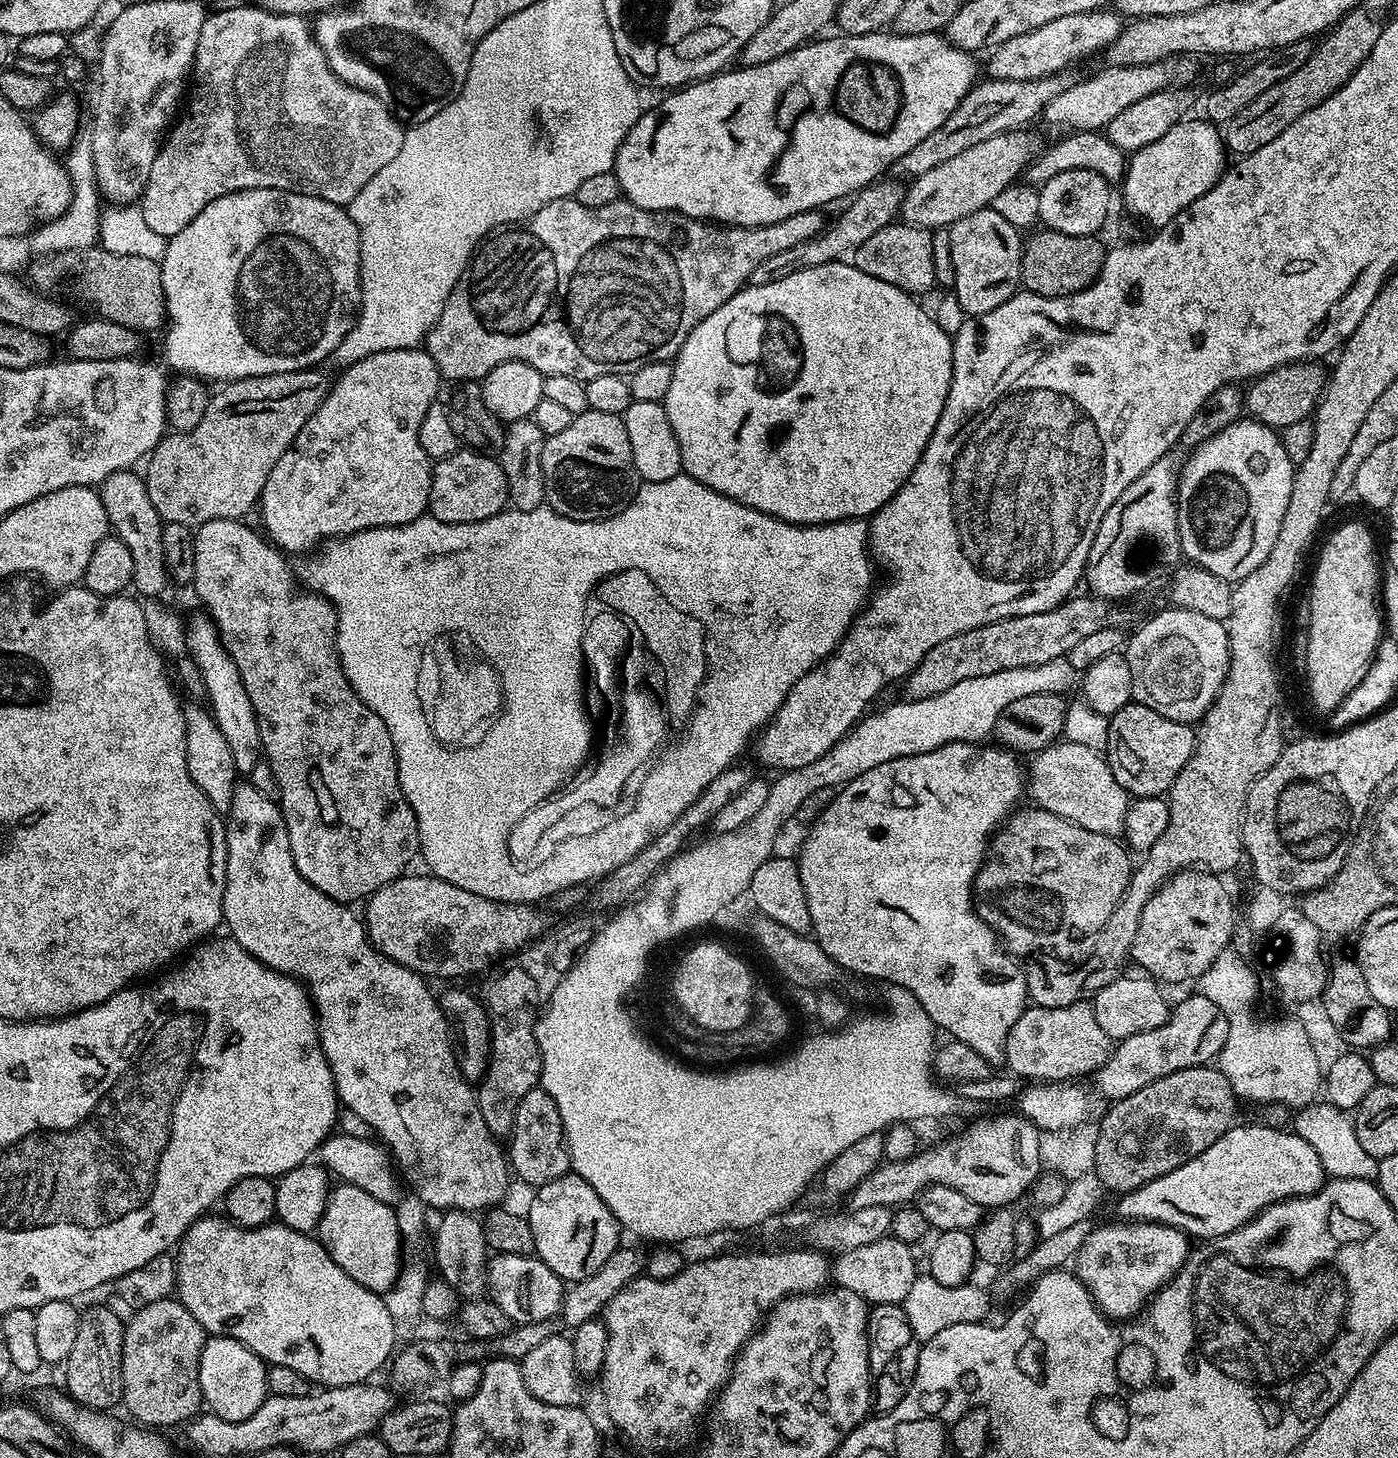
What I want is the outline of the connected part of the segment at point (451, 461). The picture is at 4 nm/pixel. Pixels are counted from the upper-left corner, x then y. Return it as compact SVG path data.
M458 450L445 460L435 461L432 470L432 489L428 498L428 512L447 524L469 524L490 518L505 511L508 504L508 487L506 474L500 468L499 459L480 450Z

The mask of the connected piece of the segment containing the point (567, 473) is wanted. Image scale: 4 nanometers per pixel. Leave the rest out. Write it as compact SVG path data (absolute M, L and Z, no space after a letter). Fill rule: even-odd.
M589 410L573 416L570 426L547 437L542 446L542 478L547 507L575 520L610 518L636 497L638 477L623 416Z

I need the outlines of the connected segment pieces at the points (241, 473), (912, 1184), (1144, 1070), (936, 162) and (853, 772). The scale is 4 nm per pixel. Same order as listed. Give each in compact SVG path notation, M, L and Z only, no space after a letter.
M319 367L306 368L303 372L283 372L282 374L270 374L269 376L251 376L245 380L233 380L225 383L220 393L213 395L209 399L206 406L206 414L202 414L202 422L198 422L198 426L194 426L194 430L189 432L172 432L165 435L164 439L158 442L158 446L147 457L146 465L148 469L143 469L142 475L144 485L150 494L150 502L154 506L154 510L158 510L161 521L164 524L181 524L190 529L197 529L201 524L206 522L214 522L215 520L238 520L247 517L248 510L257 505L262 490L266 486L266 478L270 478L270 470L274 470L274 466L278 466L278 458L282 458L282 454L286 454L286 450L292 447L292 439L298 434L298 430L302 430L302 426L306 426L306 422L314 414L314 410L318 410L318 406L322 404L330 387L330 376L328 376Z
M1013 1114L1013 1116L1000 1116L997 1120L988 1120L985 1124L976 1124L972 1129L969 1130L965 1136L960 1136L956 1141L948 1140L945 1144L940 1144L937 1146L933 1152L925 1152L925 1150L920 1150L915 1156L912 1156L908 1161L894 1161L892 1163L881 1163L880 1167L876 1168L868 1177L865 1178L859 1184L858 1187L853 1189L850 1193L850 1200L852 1200L851 1207L861 1208L862 1206L882 1206L885 1204L887 1208L895 1209L897 1206L908 1206L915 1201L916 1197L919 1196L923 1188L929 1188L932 1184L941 1184L942 1186L950 1186L954 1190L958 1190L962 1194L966 1194L966 1198L970 1198L974 1202L978 1202L986 1210L995 1210L998 1208L1003 1208L1005 1206L1015 1205L1015 1200L1023 1194L1027 1188L1031 1189L1036 1183L1036 1179L1042 1174L1042 1169L1039 1162L1039 1152L1038 1152L1038 1140L1039 1140L1040 1129L1033 1126L1029 1120L1025 1120L1023 1116L1019 1114Z
M1195 994L1188 1001L1175 1005L1168 1021L1158 1030L1134 1034L1134 1038L1119 1041L1112 1049L1112 1056L1094 1074L1095 1091L1105 1101L1115 1102L1142 1090L1150 1082L1174 1070L1199 1068L1215 1061L1228 1037L1228 1015L1210 998Z
M1065 70L1057 75L1037 80L993 80L988 78L985 79L985 84L977 83L968 92L966 98L962 98L962 102L956 107L954 114L950 114L950 118L946 118L946 122L942 122L942 126L938 126L938 130L934 130L934 134L922 138L922 142L918 142L918 146L914 146L914 150L902 154L902 158L898 158L898 162L894 162L894 166L890 170L891 175L896 178L921 176L926 174L926 170L934 170L934 166L942 166L942 162L950 162L950 158L954 158L954 154L962 154L962 150L966 150L966 146L986 142L986 138L994 138L1003 132L1027 129L1029 127L1027 124L1035 116L1037 119L1047 104L1054 102L1054 98L1058 98L1058 94L1062 94L1072 85L1074 82L1072 74L1071 71Z
M1067 655L1054 658L1044 665L1026 666L1022 669L1002 670L990 676L969 678L958 682L944 693L925 700L909 700L904 704L892 704L881 712L873 711L865 715L860 723L837 742L818 762L805 768L794 768L787 773L788 792L796 804L806 802L814 790L839 789L854 778L890 762L894 758L906 758L914 754L926 754L938 750L943 744L953 744L959 740L980 742L993 735L998 718L1010 702L1026 698L1035 692L1067 693L1067 688L1078 684L1078 674L1070 666Z

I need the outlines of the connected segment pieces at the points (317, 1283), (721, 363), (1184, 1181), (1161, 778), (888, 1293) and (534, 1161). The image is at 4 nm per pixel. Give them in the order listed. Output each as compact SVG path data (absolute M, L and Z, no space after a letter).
M205 1214L190 1225L184 1237L180 1240L178 1251L174 1256L176 1262L175 1295L178 1297L180 1304L186 1306L186 1310L190 1310L190 1314L194 1314L194 1318L198 1318L198 1322L204 1327L205 1333L234 1338L245 1344L250 1351L258 1354L260 1359L268 1364L290 1366L290 1370L298 1370L298 1374L302 1374L313 1385L323 1386L324 1388L344 1388L348 1384L363 1384L369 1378L375 1377L372 1375L383 1364L385 1367L391 1361L394 1349L398 1344L398 1337L394 1320L387 1309L384 1296L379 1292L371 1292L366 1286L354 1282L354 1278L350 1278L346 1274L346 1270L342 1270L342 1266L338 1266L338 1262L334 1262L334 1258L330 1258L330 1254L323 1248L315 1235L290 1230L290 1226L279 1222L263 1224L261 1228L239 1228L223 1215L212 1215L216 1214Z
M851 262L810 266L806 270L798 270L794 274L774 282L749 283L733 294L726 303L718 306L718 310L714 310L714 314L702 318L702 322L698 322L698 326L694 326L694 330L690 330L686 342L676 353L672 364L670 390L666 390L666 398L662 403L666 410L666 418L670 418L670 430L674 430L674 438L678 438L678 450L682 450L683 475L694 477L698 482L710 486L710 490L714 490L726 498L734 498L734 502L742 502L742 506L753 508L762 514L776 516L779 520L785 520L791 524L833 524L839 520L864 520L875 516L877 510L886 502L890 502L890 498L896 495L896 491L910 478L914 466L918 466L918 462L926 450L926 442L930 442L930 434L934 434L934 426L938 426L942 406L946 406L946 396L950 394L952 385L952 336L926 309L920 308L920 304L916 300L919 299L913 293L904 292L898 286L890 286L890 282L882 282L882 278L874 278L870 274L858 270L856 265Z
M1240 1124L1228 1129L1226 1134L1222 1134L1222 1138L1218 1138L1218 1142L1214 1142L1214 1146L1210 1146L1206 1150L1202 1150L1202 1154L1198 1158L1194 1158L1190 1162L1186 1162L1182 1166L1178 1166L1178 1170L1170 1170L1170 1174L1162 1174L1162 1178L1158 1178L1154 1182L1148 1182L1146 1186L1142 1186L1133 1192L1125 1192L1119 1197L1120 1200L1116 1204L1116 1212L1121 1221L1128 1222L1133 1220L1145 1220L1151 1224L1165 1224L1166 1226L1174 1226L1178 1230L1182 1230L1190 1238L1201 1236L1201 1241L1207 1242L1216 1239L1217 1236L1225 1236L1234 1230L1238 1230L1244 1224L1249 1224L1256 1215L1263 1212L1265 1208L1269 1208L1271 1204L1277 1204L1279 1200L1286 1200L1293 1196L1312 1196L1319 1188L1323 1188L1326 1183L1326 1173L1322 1162L1316 1153L1315 1143L1311 1139L1303 1140L1300 1136L1295 1136L1292 1132L1283 1132L1280 1128L1267 1128L1264 1124Z
M1129 702L1110 717L1109 740L1106 759L1114 778L1129 794L1129 797L1163 797L1178 778L1182 766L1192 757L1196 745L1193 725L1174 722L1150 706Z
M891 1234L883 1236L878 1242L867 1246L858 1246L854 1250L839 1253L834 1260L834 1280L837 1285L854 1294L858 1294L869 1305L899 1304L903 1305L910 1286L918 1275L916 1260L912 1257L913 1249Z
M537 1086L530 1089L518 1102L516 1116L512 1120L510 1139L506 1144L506 1156L511 1171L524 1184L539 1186L554 1182L554 1178L569 1175L568 1149L564 1142L564 1127L558 1106L550 1094Z

